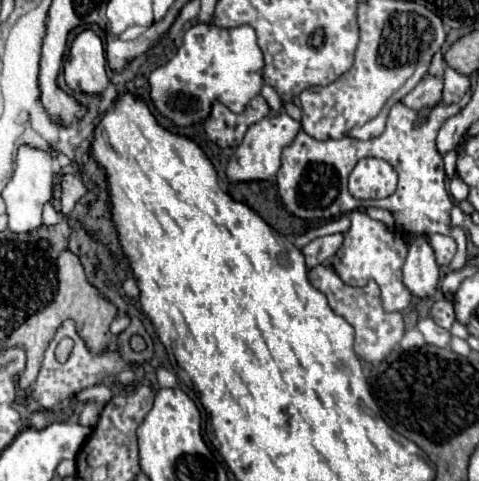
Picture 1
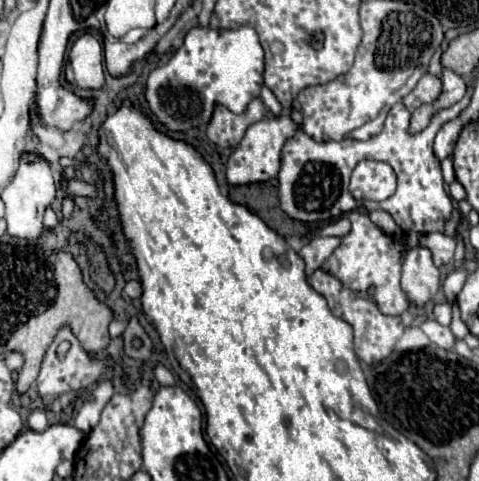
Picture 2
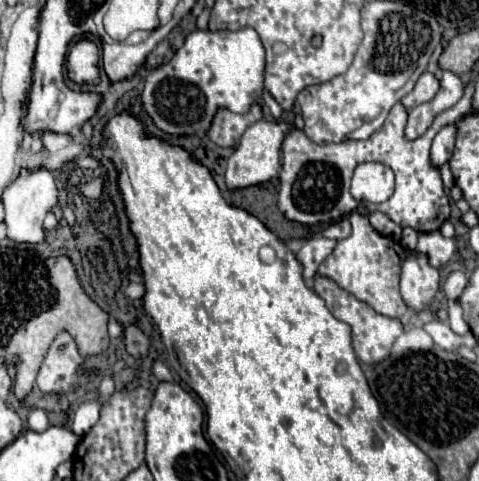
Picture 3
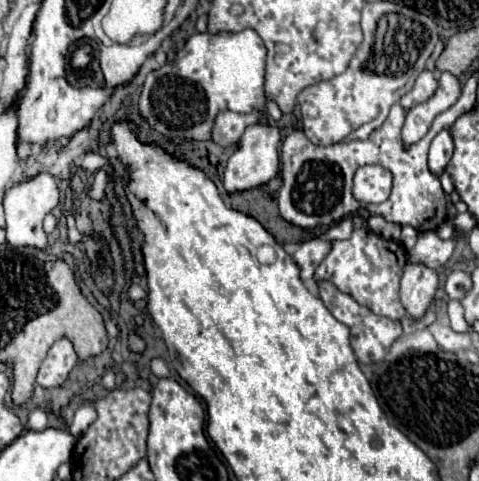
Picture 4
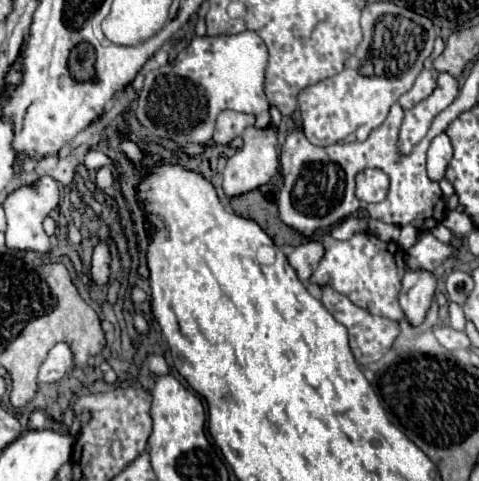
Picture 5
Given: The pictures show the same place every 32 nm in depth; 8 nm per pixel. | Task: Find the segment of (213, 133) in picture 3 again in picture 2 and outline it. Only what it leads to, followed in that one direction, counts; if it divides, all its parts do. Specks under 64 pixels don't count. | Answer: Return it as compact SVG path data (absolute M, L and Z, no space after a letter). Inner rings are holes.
M260 98L252 100L252 104L248 106L248 110L244 114L234 114L224 106L216 106L206 134L216 146L236 148L236 144L240 144L246 128L250 124L262 120L264 114L266 114L266 108Z

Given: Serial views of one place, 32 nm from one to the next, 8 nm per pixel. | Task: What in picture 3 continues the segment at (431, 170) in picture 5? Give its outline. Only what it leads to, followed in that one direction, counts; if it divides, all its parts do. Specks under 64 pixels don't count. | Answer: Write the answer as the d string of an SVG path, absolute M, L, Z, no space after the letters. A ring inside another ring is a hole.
M444 126L436 134L432 148L430 148L430 160L432 160L434 168L440 168L442 164L448 162L448 154L452 154L452 150L454 150L454 138L456 138L454 134L456 134L454 126Z

